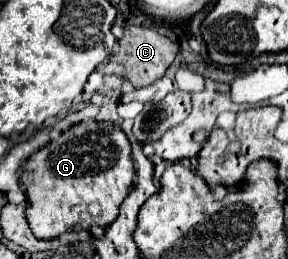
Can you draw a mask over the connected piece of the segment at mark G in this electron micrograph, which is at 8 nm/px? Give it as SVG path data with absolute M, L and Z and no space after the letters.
M93 122L93 124L75 124L67 132L45 144L37 150L25 164L25 172L21 174L21 182L27 186L27 222L37 238L55 238L69 230L89 230L91 226L107 226L123 204L125 196L133 186L133 160L131 160L131 144L125 132L109 122Z

